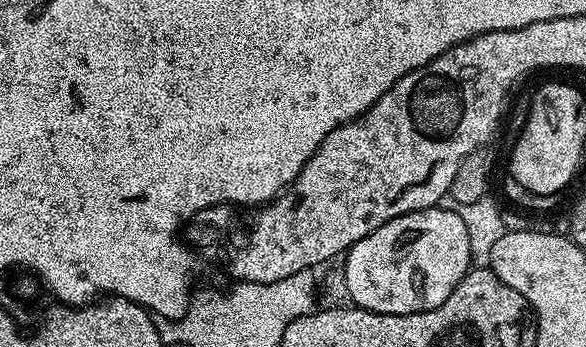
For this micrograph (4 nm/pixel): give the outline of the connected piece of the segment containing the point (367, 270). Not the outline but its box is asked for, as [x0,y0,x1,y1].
[343,206,473,315]

